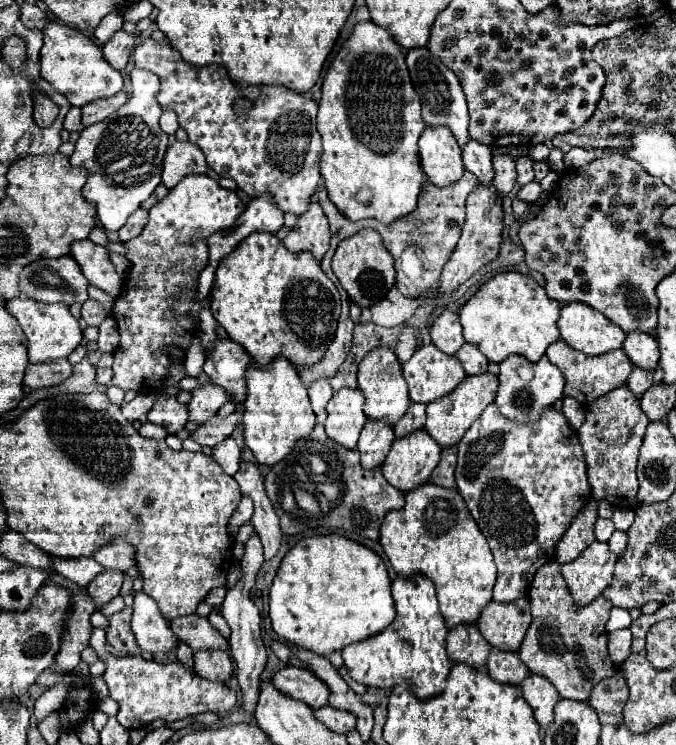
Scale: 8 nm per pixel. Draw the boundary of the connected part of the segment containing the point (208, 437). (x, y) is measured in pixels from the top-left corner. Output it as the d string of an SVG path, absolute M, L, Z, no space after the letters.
M234 412L230 414L228 418L212 418L208 422L204 422L198 430L194 430L194 440L200 444L200 446L210 446L214 448L216 444L220 444L224 438L232 436L234 428L240 424L240 412Z

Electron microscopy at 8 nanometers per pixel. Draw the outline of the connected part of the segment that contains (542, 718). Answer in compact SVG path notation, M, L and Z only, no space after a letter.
M530 674L520 684L520 688L524 692L524 700L534 710L536 722L542 728L548 728L548 724L554 720L554 706L560 700L560 694L556 692L556 688L552 684L548 684L548 680L544 676L538 676L538 674Z

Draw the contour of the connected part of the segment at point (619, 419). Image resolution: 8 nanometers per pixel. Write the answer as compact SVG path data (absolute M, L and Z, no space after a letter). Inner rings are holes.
M626 386L608 392L588 406L586 420L578 428L578 440L584 450L588 482L596 500L608 500L616 508L636 508L636 464L648 422L650 420L640 410L636 396Z

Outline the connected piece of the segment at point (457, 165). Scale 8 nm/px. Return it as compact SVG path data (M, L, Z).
M428 126L420 136L418 148L420 148L420 164L434 186L444 188L460 180L460 176L464 174L462 152L448 128Z

